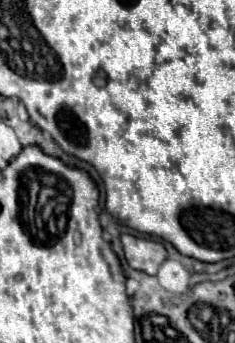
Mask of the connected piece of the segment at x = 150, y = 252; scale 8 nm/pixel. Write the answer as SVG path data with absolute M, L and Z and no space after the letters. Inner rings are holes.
M122 235L122 247L126 261L132 269L144 271L148 275L156 275L158 267L166 259L166 249L162 243L152 239L142 239L134 235Z

